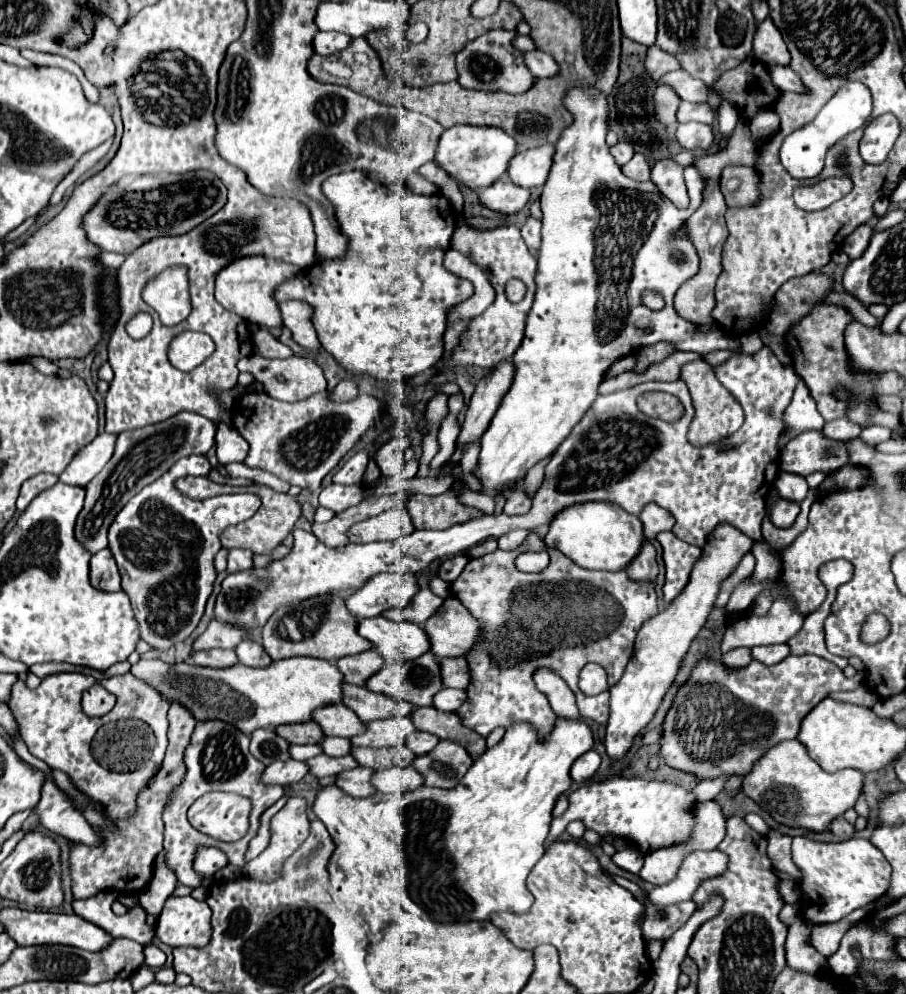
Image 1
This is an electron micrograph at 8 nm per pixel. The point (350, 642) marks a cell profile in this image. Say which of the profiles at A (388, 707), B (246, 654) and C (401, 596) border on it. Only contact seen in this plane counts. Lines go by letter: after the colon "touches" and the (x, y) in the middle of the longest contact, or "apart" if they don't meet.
A: apart
B: touches (264, 649)
C: touches (349, 611)

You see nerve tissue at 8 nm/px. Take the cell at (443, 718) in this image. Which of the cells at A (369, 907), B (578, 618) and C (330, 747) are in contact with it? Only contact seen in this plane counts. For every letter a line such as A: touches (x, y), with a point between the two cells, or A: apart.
A: touches (480, 754)
B: touches (467, 727)
C: apart

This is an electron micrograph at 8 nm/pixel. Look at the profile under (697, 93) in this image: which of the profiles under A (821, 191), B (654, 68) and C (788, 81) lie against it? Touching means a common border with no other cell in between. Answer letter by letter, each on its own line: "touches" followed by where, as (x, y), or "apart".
A: apart
B: touches (667, 73)
C: apart

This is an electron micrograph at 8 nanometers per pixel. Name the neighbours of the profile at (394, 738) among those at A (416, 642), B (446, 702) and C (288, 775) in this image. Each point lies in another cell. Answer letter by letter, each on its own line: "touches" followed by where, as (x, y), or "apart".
A: apart
B: apart
C: apart

